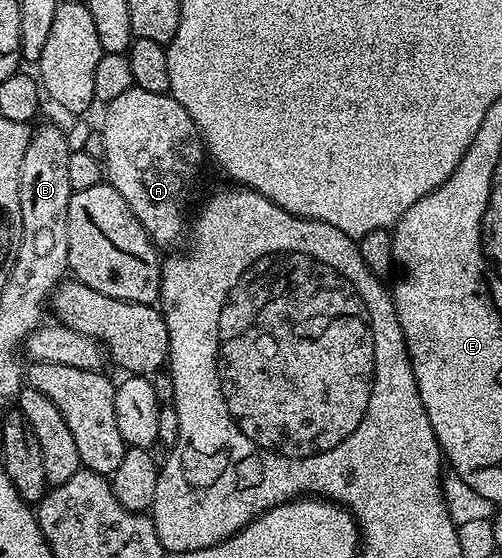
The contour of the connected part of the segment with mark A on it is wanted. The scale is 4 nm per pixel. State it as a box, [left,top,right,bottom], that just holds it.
[99,87,207,249]

